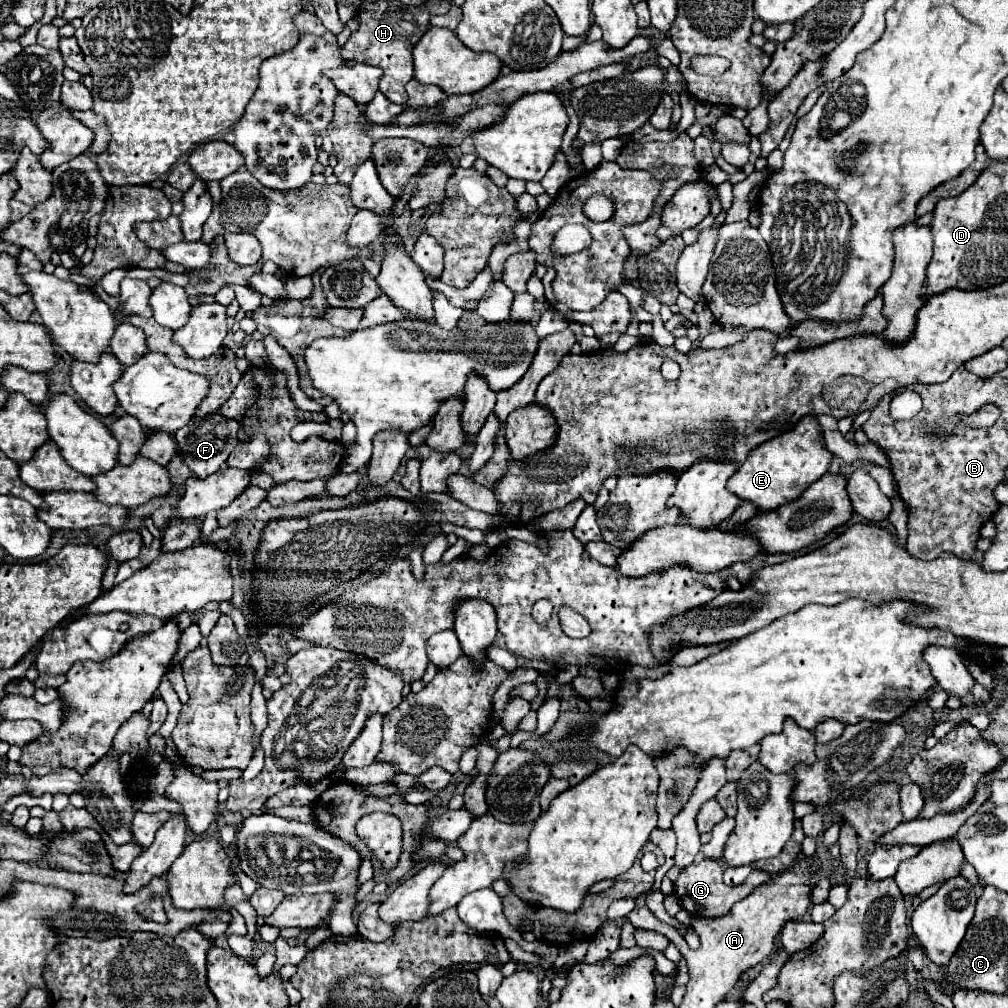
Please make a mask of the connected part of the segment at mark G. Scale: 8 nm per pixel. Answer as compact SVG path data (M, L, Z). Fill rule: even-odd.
M710 858L702 860L700 864L690 864L690 866L686 866L686 868L680 872L678 880L674 882L674 892L676 892L676 896L680 898L682 908L688 910L692 916L700 916L700 918L724 916L724 914L728 914L728 910L730 910L738 900L746 898L754 888L758 888L760 884L764 884L764 882L768 882L768 880L772 878L768 872L752 870L744 884L740 884L740 886L728 886L728 884L724 884L724 880L722 880L724 868L726 868L724 862L720 862L720 860L710 860Z

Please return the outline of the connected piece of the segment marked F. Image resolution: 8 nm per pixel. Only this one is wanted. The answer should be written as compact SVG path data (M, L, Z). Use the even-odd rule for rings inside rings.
M208 414L202 418L200 416L192 418L192 422L188 426L184 426L176 432L176 442L180 448L182 460L198 478L204 480L206 476L216 472L228 460L230 452L238 444L238 438L236 438L238 428L240 428L240 424L236 420L228 420L222 414Z

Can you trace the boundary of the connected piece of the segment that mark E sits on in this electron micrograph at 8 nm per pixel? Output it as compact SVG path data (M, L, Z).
M804 416L796 428L760 444L752 450L746 462L728 480L728 490L740 500L748 500L758 506L760 512L776 510L782 504L794 502L800 494L818 478L822 478L832 462L832 454L822 444L822 428L816 416Z

